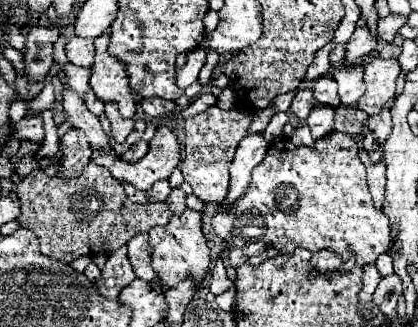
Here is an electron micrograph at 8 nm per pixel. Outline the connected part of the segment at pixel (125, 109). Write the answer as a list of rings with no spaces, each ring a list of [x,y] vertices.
[[[103,33],[95,39],[95,63],[91,67],[89,85],[93,93],[101,101],[115,101],[119,103],[119,111],[125,119],[131,119],[135,113],[135,99],[131,95],[127,73],[123,65],[107,53],[109,45],[109,33]]]

